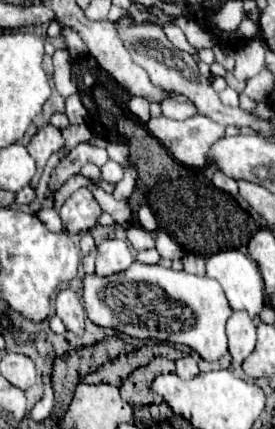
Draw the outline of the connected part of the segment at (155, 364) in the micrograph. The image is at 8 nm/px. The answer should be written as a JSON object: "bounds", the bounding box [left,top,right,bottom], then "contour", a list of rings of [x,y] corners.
{"bounds":[120,357,170,405],"contour":[[[156,357],[148,365],[136,369],[120,387],[120,395],[126,403],[134,405],[150,405],[152,403],[152,391],[150,385],[164,371],[164,365],[170,365],[166,359]]]}

